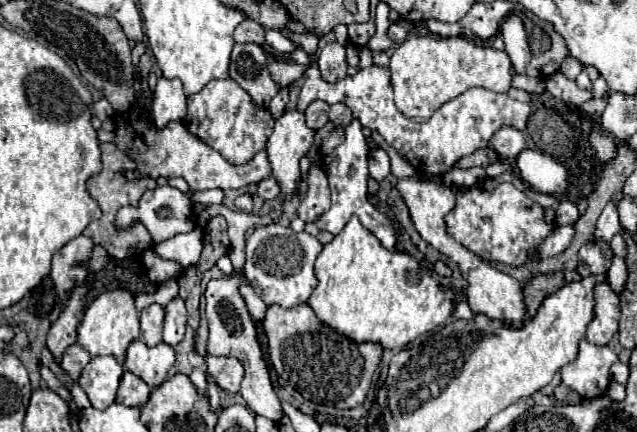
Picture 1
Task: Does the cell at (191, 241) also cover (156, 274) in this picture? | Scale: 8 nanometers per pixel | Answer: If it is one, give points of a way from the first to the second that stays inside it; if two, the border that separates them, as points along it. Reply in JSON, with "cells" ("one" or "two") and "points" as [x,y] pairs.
{"cells":"two","points":[[152,247],[152,251],[155,251],[156,255],[167,260],[174,260],[185,269]]}

